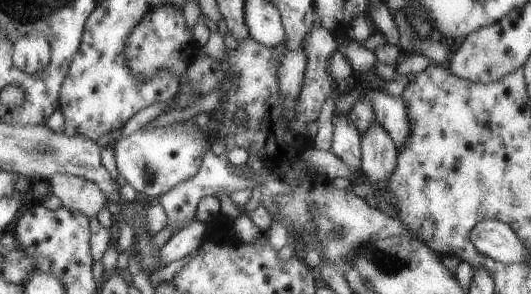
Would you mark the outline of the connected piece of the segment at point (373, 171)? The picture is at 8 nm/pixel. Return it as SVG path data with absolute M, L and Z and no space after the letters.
M373 118L372 126L360 138L362 173L376 186L390 181L398 162L399 149L385 128Z

